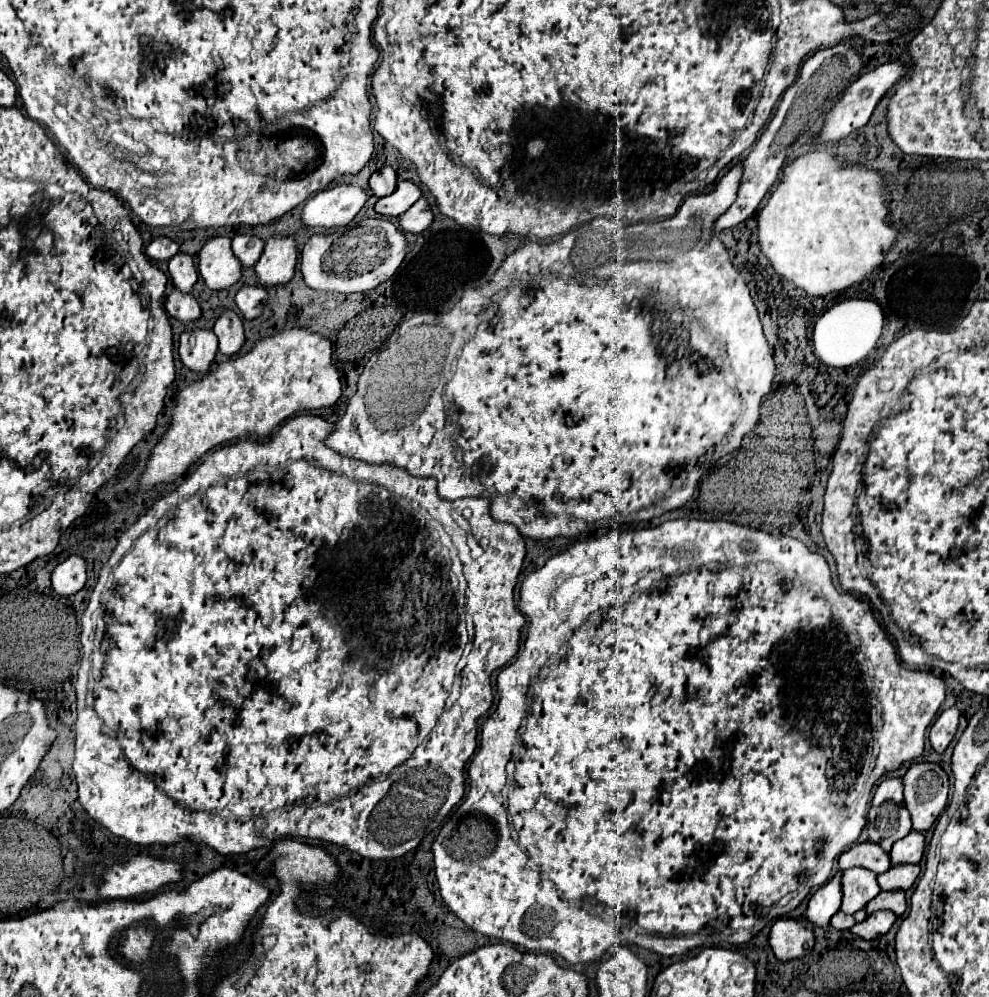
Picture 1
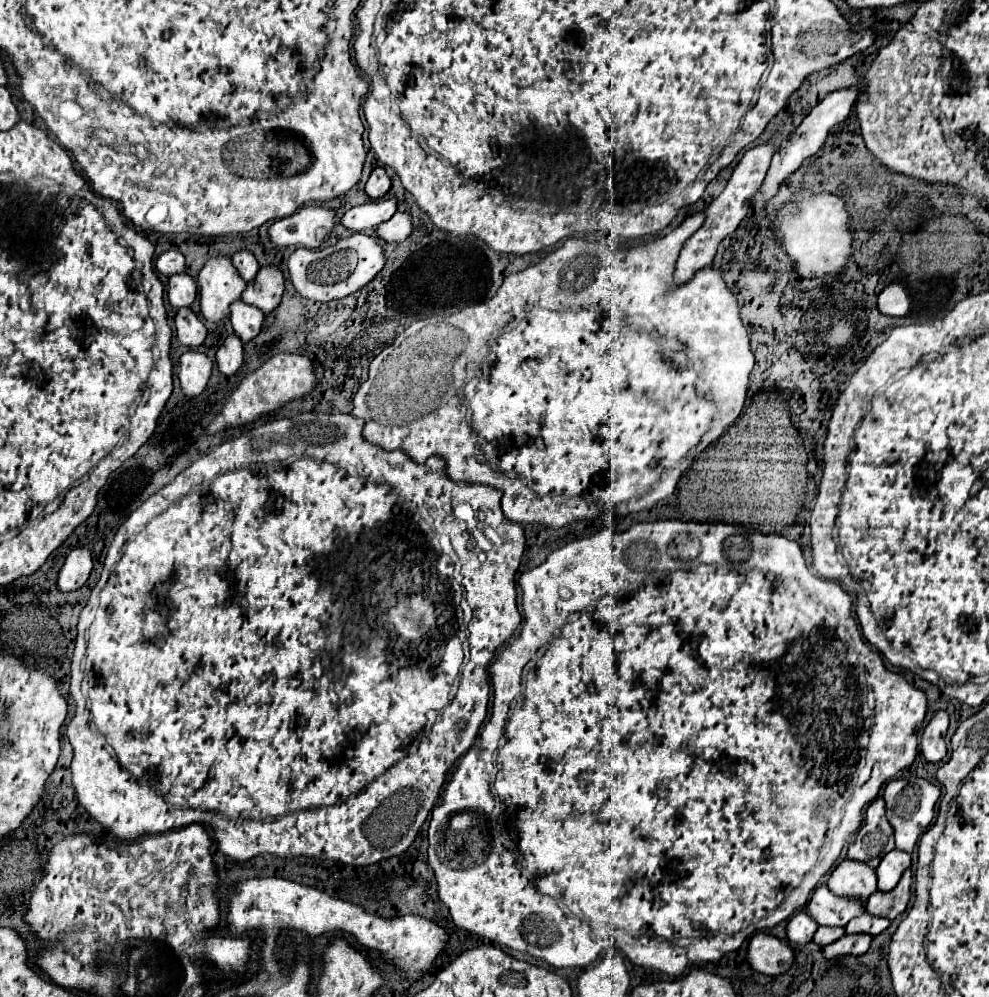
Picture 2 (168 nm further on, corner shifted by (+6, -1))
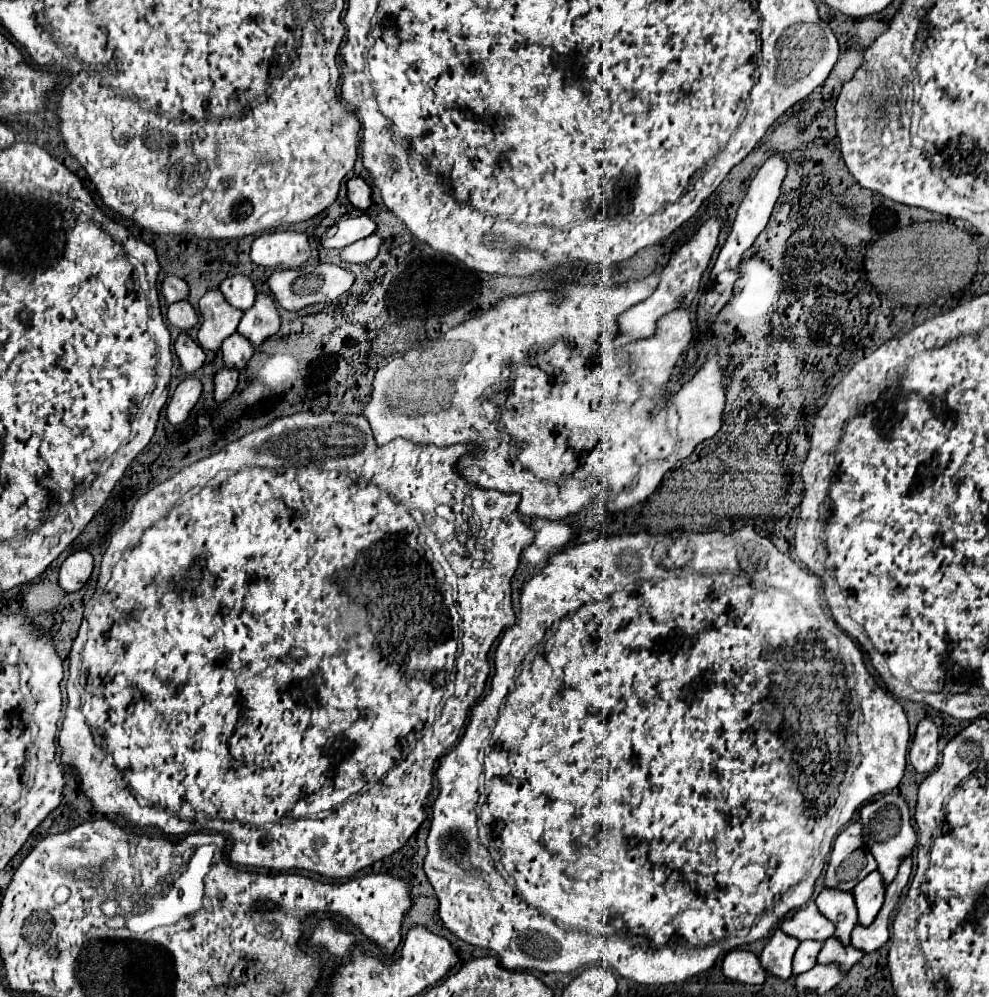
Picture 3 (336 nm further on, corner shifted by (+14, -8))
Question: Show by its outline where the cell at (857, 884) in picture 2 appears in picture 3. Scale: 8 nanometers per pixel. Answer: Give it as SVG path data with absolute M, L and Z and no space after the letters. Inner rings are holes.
M823 889L815 899L815 903L819 913L835 925L833 937L837 937L843 945L849 945L849 935L857 923L853 895L837 889Z

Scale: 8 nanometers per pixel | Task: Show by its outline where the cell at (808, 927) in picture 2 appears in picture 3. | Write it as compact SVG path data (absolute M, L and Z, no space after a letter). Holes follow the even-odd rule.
M777 929L777 931L771 935L769 943L765 945L763 953L759 955L761 967L763 967L769 975L773 975L773 977L777 977L777 979L781 979L781 981L789 979L789 977L791 977L793 953L797 951L797 945L799 945L797 941L793 941L791 937L785 937L785 933L781 933L781 931Z

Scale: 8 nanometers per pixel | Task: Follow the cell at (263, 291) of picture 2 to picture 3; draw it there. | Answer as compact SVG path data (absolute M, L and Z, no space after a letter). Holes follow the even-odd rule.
M257 293L257 305L243 313L237 333L249 339L253 347L259 347L279 331L279 323L281 321L273 299L265 293Z

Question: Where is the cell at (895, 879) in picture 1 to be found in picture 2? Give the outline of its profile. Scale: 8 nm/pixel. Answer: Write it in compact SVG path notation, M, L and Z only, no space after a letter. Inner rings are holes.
M905 870L893 890L889 890L889 892L875 890L869 896L869 900L867 900L869 914L881 914L881 916L887 916L889 920L893 920L895 916L905 912L909 898L911 898L909 888L911 888L911 870Z

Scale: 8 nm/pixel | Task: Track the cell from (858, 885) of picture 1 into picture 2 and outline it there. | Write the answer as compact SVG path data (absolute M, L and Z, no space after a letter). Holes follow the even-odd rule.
M821 884L809 900L807 910L819 926L845 926L851 918L865 912L865 902L861 898L837 896L827 888L827 884Z

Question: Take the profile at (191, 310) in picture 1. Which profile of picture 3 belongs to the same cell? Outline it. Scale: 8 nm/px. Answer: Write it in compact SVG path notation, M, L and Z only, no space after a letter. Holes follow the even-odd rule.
M181 333L179 339L175 341L175 353L177 353L177 359L181 363L181 369L187 373L187 375L193 375L197 369L203 367L203 359L205 359L205 353L203 349L187 335L187 333Z

